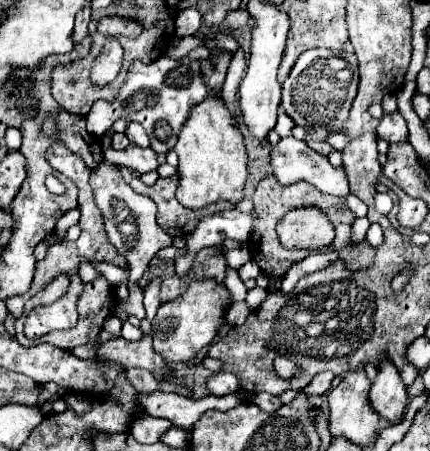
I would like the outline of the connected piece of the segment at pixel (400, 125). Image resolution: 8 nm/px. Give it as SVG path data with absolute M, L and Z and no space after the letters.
M394 111L394 113L384 113L378 125L378 139L384 139L388 143L400 143L408 141L408 129L404 117Z

